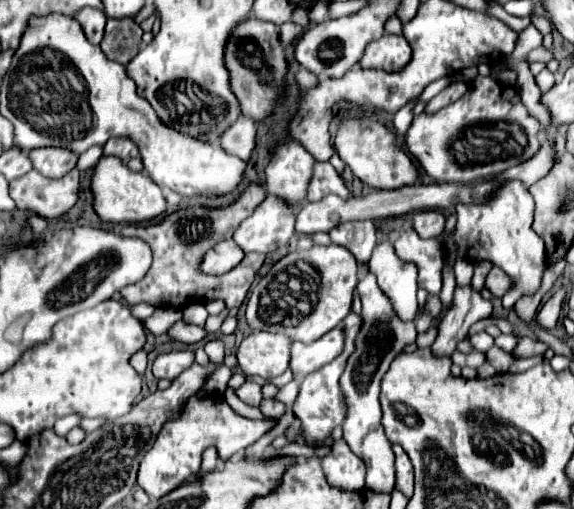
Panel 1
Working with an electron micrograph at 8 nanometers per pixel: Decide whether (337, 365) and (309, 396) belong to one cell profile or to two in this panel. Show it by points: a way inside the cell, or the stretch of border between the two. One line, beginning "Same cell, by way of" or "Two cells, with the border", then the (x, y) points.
Same cell, by way of (333, 389), (330, 396)

